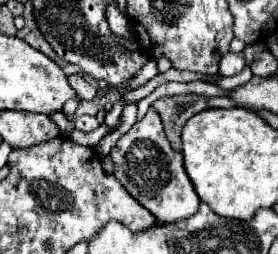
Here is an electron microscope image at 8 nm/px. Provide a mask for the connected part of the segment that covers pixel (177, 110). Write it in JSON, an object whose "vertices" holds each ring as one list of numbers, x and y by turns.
{"vertices":[[187,93,187,95,161,97,155,103,151,103,151,107,159,113,171,147,175,147,175,151,181,151,181,129,187,123,187,119,191,119,195,113,203,109,211,109,211,107,231,109,237,105,229,97,205,97,205,95]]}

